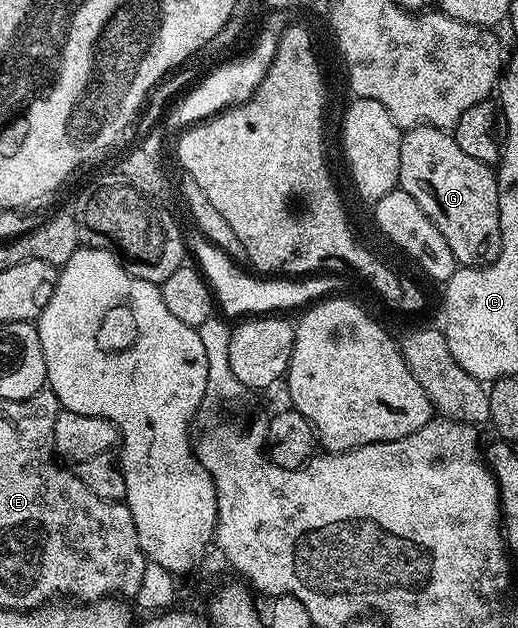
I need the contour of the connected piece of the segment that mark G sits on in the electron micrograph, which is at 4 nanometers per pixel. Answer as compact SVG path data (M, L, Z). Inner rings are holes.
M408 128L403 132L401 142L401 170L399 171L399 188L441 230L441 238L449 242L453 250L456 265L464 268L482 268L494 262L501 250L501 214L499 213L499 178L496 169L490 164L477 162L469 158L461 146L457 146L454 135L441 128Z

